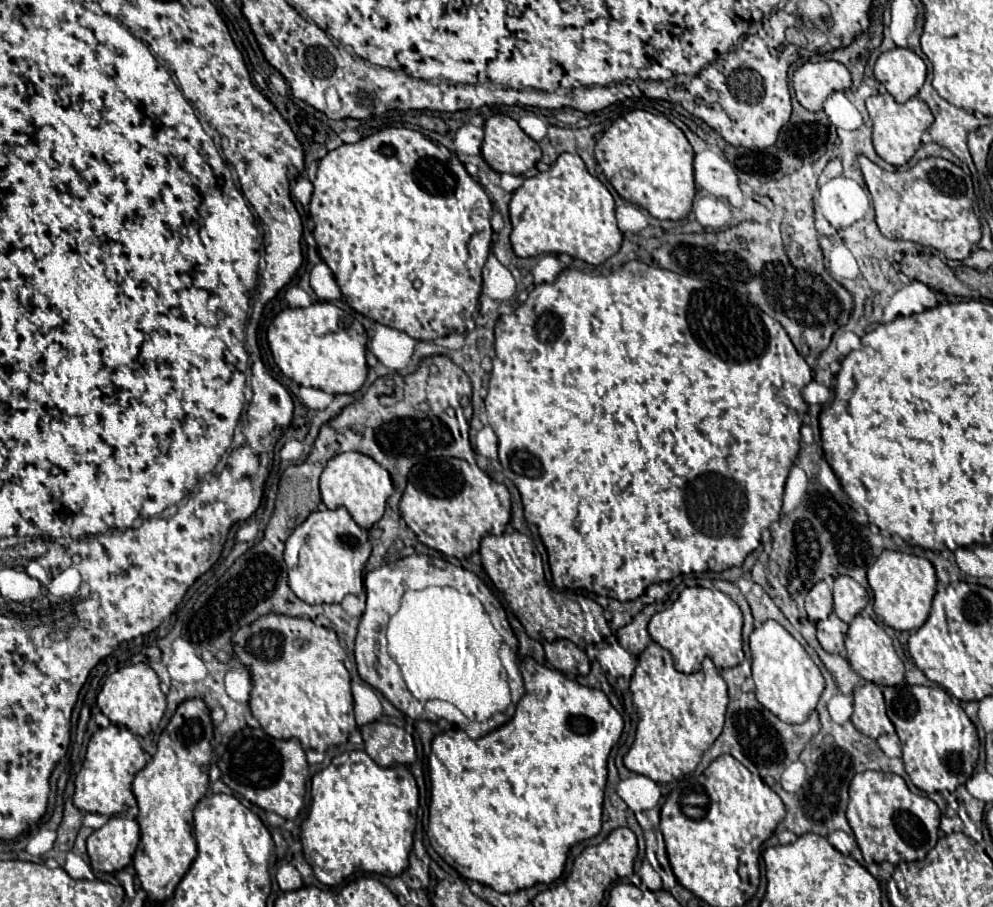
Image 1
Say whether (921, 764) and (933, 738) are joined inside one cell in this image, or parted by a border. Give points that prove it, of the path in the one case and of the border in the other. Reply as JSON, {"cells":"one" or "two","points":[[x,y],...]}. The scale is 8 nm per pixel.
{"cells":"one","points":[[918,750]]}

